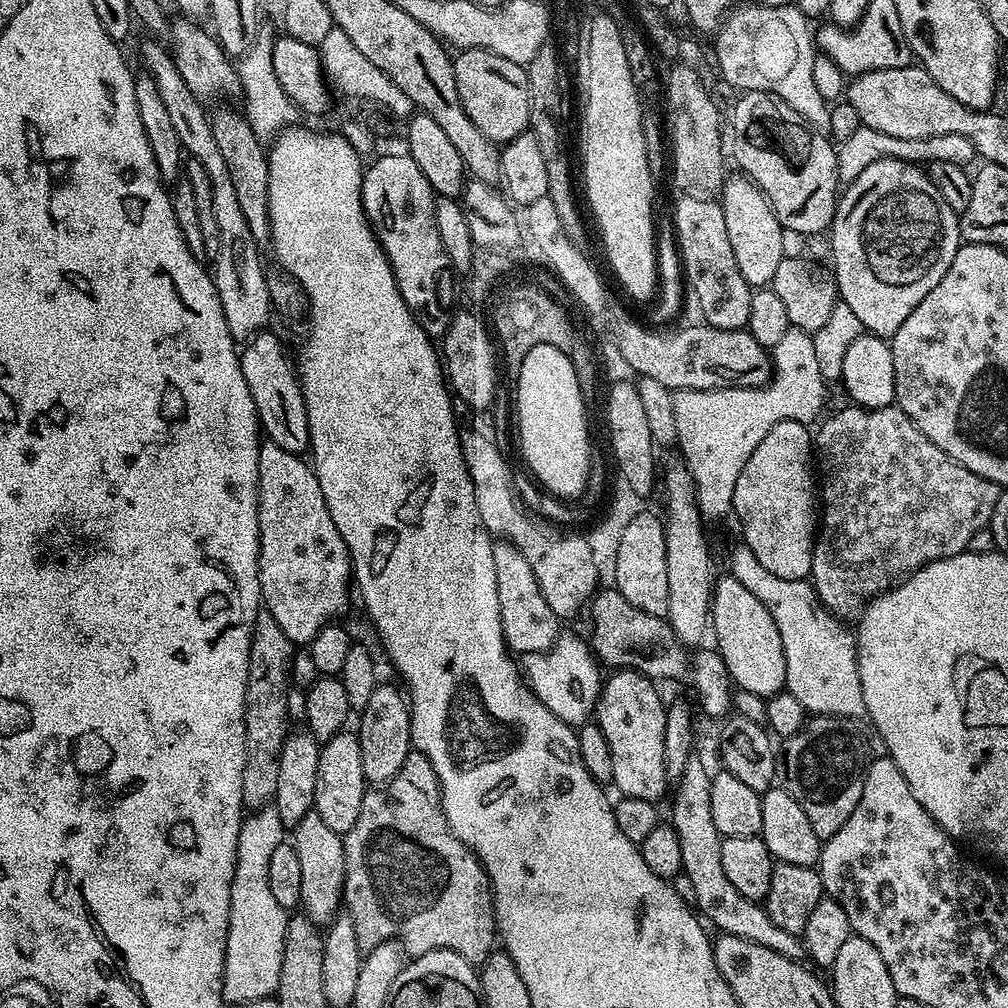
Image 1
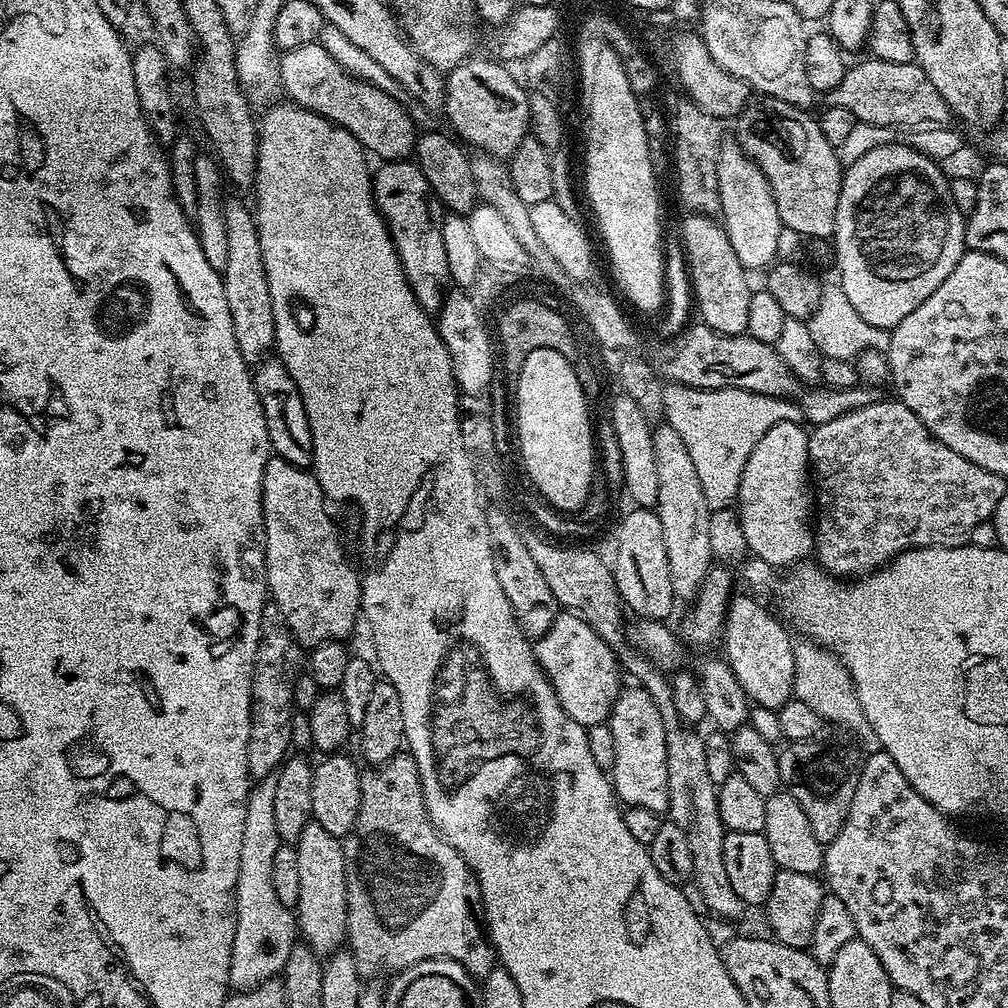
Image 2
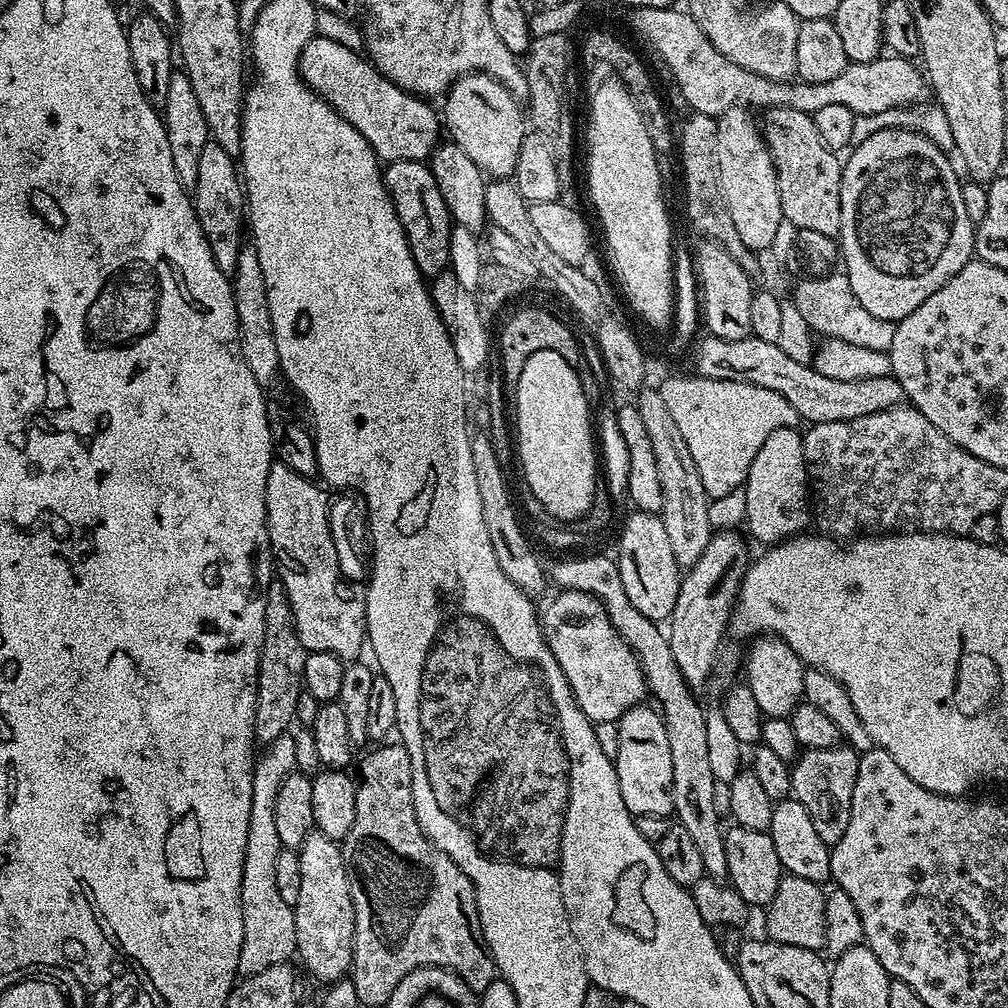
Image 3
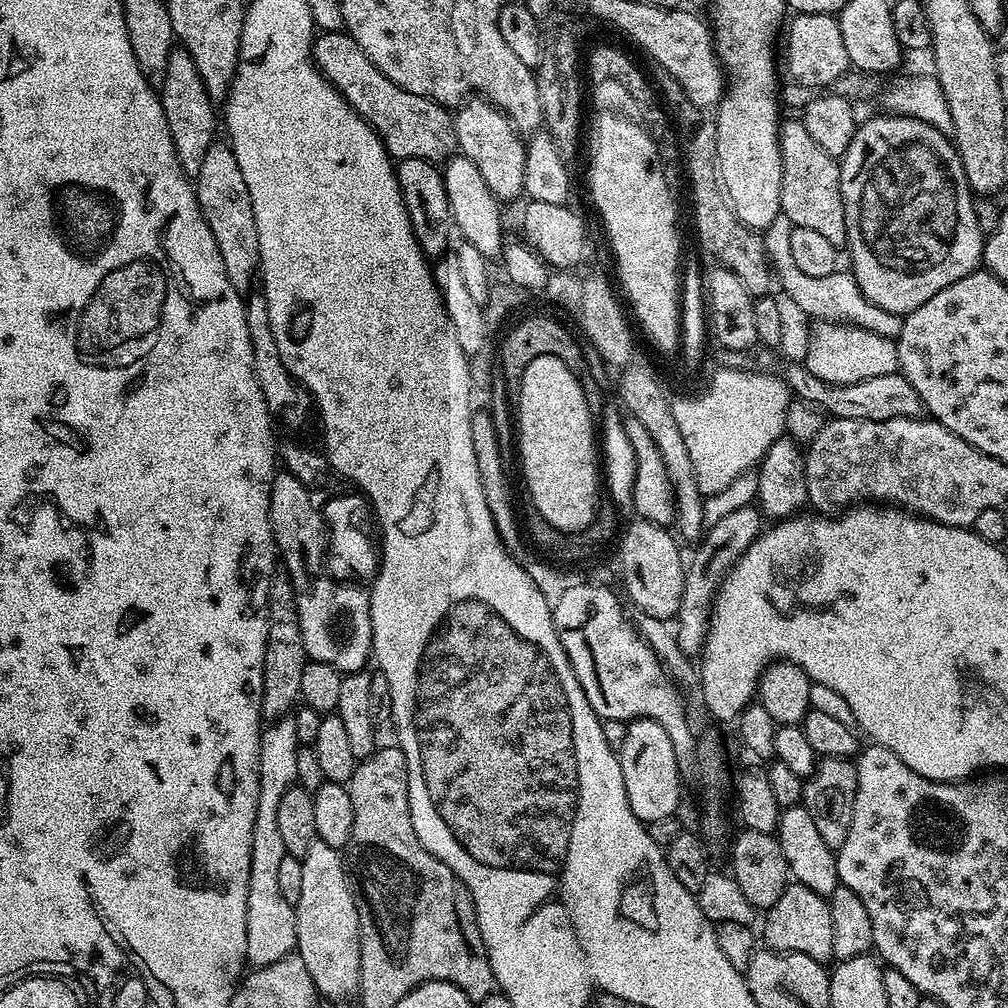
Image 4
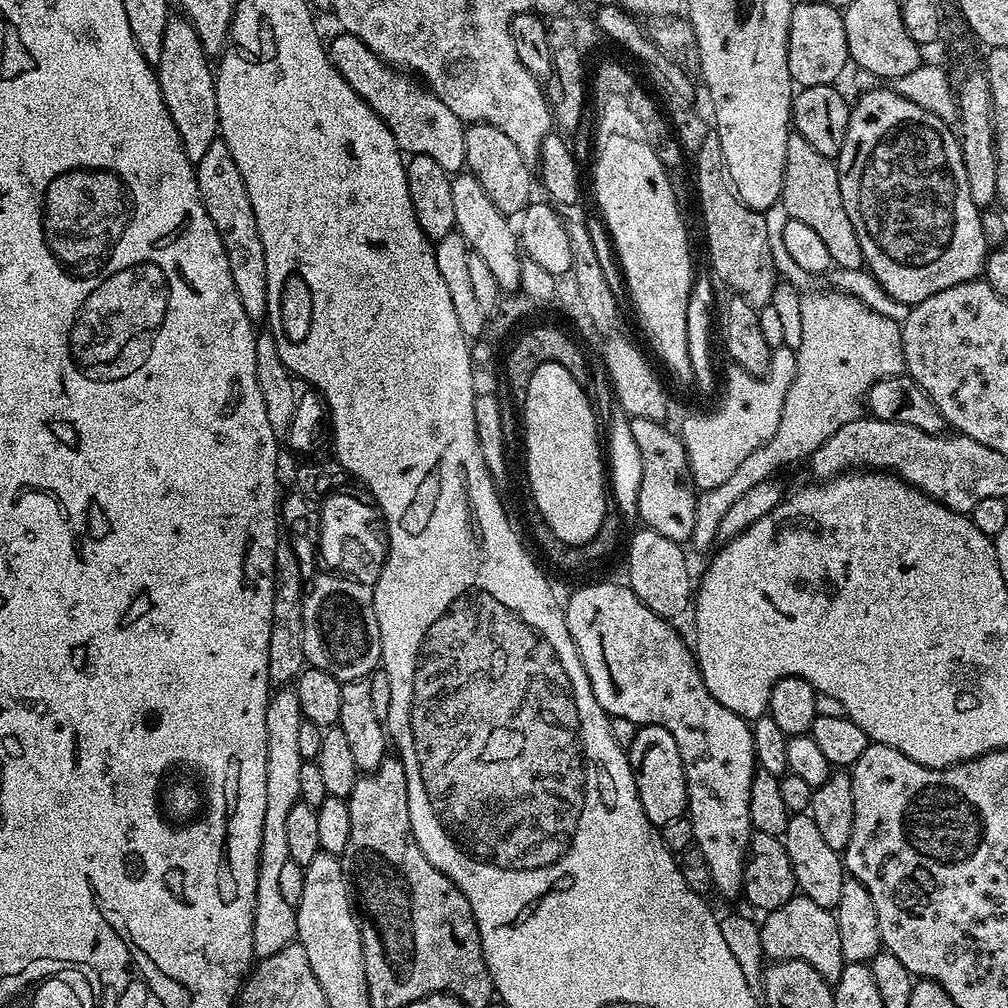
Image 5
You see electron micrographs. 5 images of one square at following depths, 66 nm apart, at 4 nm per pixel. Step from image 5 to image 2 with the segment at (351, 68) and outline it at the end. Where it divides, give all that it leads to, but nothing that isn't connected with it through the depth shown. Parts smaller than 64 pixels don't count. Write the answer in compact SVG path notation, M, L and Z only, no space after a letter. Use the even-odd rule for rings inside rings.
M318 42L298 44L285 52L288 53L278 60L280 82L293 103L346 129L373 157L381 156L381 161L400 162L413 155L418 139L416 124L393 93L384 92L378 86L353 76Z

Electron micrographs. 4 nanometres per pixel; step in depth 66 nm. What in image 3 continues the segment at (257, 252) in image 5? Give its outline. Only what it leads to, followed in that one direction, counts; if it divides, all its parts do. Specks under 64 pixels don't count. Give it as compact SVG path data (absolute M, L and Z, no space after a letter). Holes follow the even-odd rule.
M209 142L202 146L198 161L198 182L194 189L196 217L206 234L206 242L218 262L218 270L235 272L240 264L240 249L246 244L246 197L237 161L222 146Z

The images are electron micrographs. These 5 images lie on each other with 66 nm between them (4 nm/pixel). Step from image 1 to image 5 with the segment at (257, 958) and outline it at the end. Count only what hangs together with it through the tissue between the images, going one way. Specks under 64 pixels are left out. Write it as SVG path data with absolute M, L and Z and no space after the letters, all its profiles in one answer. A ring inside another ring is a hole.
M280 686L268 697L266 710L266 820L262 822L262 848L258 858L258 886L252 923L252 955L263 958L276 954L296 940L296 910L279 890L280 871L289 860L286 817L291 807L301 803L301 769L304 759L298 751L298 726L304 721L295 687Z

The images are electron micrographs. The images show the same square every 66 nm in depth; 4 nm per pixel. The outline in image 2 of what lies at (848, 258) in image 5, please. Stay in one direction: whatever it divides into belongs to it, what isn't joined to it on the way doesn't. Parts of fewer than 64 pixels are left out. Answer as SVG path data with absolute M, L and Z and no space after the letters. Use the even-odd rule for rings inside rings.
M772 96L756 99L749 103L735 121L736 128L740 131L739 147L751 157L768 179L768 185L772 187L772 197L778 206L781 225L796 231L801 238L831 237L836 230L836 207L842 179L842 163L837 149L826 142L826 134L822 134L819 119L815 115L811 116L811 111L796 108L790 102L776 100Z

